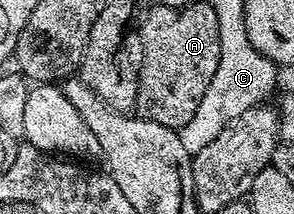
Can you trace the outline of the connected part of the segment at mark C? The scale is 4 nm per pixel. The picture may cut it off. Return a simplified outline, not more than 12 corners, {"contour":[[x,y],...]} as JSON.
{"contour":[[228,42],[218,72],[180,131],[202,152],[224,126],[261,105],[278,67]]}

